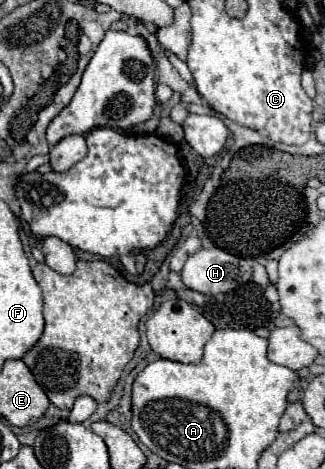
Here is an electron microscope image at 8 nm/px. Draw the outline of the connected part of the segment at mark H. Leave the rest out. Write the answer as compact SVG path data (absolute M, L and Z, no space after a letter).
M203 248L187 260L181 278L187 288L201 294L227 294L251 282L253 264L221 248Z

